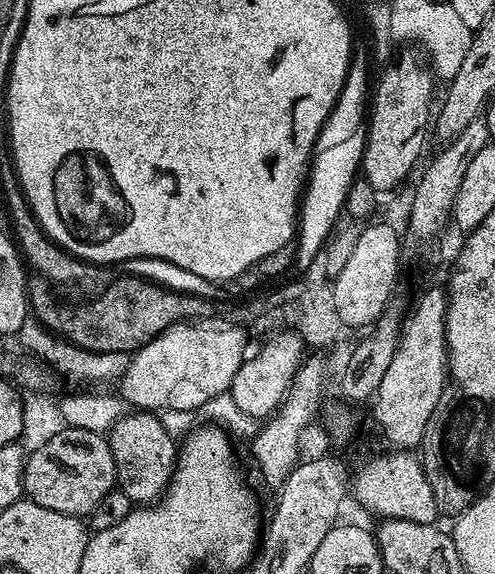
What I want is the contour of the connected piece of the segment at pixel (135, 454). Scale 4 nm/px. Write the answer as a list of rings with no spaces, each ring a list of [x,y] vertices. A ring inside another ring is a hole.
[[[131,410],[110,428],[108,438],[114,458],[117,490],[128,493],[136,505],[149,505],[161,499],[174,476],[174,465],[178,458],[175,436],[164,429],[161,418],[153,411]]]

